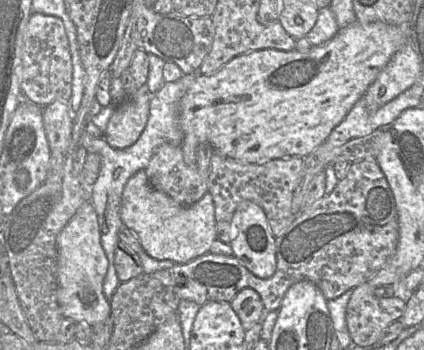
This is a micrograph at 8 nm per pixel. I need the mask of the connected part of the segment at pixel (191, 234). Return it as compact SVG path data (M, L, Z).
M139 170L127 181L120 207L123 224L139 238L143 250L158 260L187 263L209 252L217 238L213 198L206 193L191 206L181 206L170 196L155 190L145 170Z

